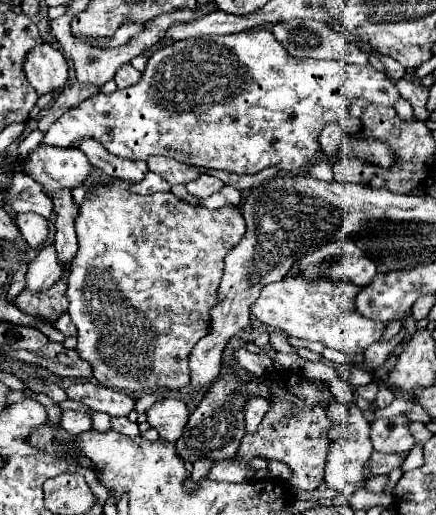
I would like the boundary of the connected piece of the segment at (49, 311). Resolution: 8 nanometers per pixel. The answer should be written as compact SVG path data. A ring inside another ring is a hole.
M68 271L62 273L62 277L46 289L46 293L30 293L30 289L24 289L16 297L16 305L30 313L30 315L40 315L48 321L56 321L66 309L68 309L68 297L66 297L66 287L68 287Z

